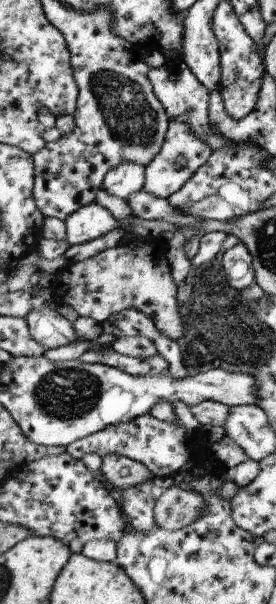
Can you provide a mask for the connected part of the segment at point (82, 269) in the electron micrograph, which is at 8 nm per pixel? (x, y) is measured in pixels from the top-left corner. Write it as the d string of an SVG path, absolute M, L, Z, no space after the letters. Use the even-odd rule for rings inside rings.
M161 236L135 237L128 246L110 248L83 262L67 263L59 270L52 284L53 297L57 303L69 304L81 317L94 318L99 324L109 322L113 316L125 309L136 308L148 314L157 325L159 332L179 342L184 336L182 308L178 297L178 284L174 279L173 268L168 259L169 242Z

